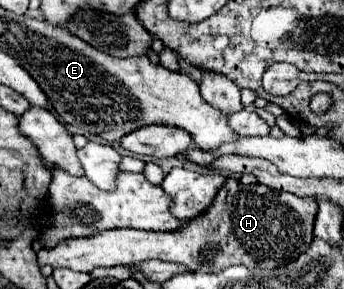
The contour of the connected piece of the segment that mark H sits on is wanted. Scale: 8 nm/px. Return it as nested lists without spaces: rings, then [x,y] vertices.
[[[228,177],[212,205],[176,231],[154,233],[140,229],[112,229],[86,239],[68,239],[54,249],[42,249],[38,253],[38,265],[70,267],[74,271],[90,273],[94,267],[132,265],[146,259],[160,259],[180,263],[188,271],[200,273],[218,273],[230,265],[276,269],[288,265],[310,247],[314,239],[312,227],[316,211],[318,205],[314,199],[272,191],[260,183],[244,185],[238,179]]]

